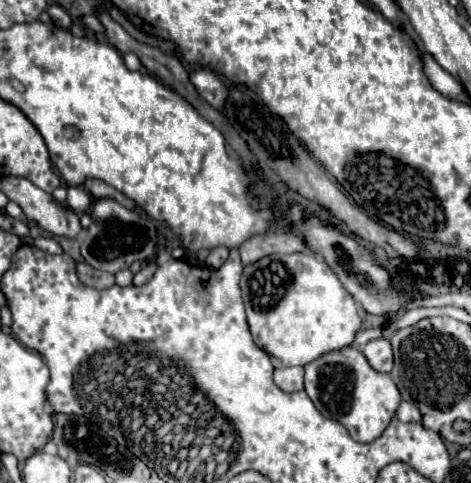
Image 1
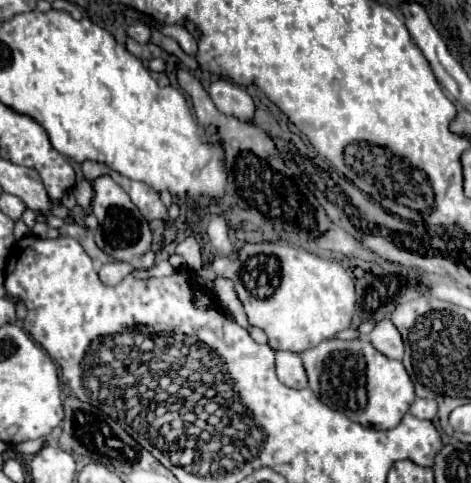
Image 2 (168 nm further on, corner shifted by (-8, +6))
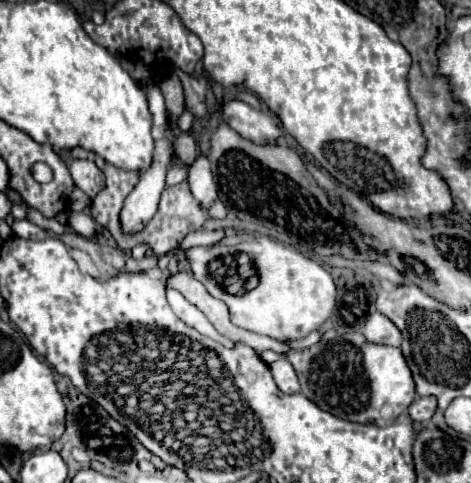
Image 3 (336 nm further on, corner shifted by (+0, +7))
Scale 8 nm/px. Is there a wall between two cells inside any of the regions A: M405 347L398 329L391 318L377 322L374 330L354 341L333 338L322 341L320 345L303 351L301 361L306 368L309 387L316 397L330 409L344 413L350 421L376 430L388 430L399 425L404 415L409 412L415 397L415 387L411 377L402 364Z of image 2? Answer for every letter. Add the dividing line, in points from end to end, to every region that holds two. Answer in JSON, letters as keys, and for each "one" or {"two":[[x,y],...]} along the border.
{"A":{"two":[[365,336],[385,356],[401,360]]}}

